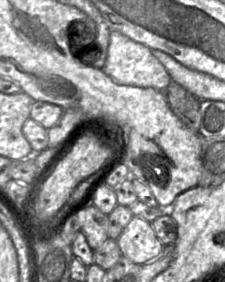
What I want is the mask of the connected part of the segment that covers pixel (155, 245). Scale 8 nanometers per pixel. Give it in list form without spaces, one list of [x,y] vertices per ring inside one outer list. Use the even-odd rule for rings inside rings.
[[[137,216],[132,217],[116,242],[121,255],[138,265],[155,260],[165,247],[151,223]]]

